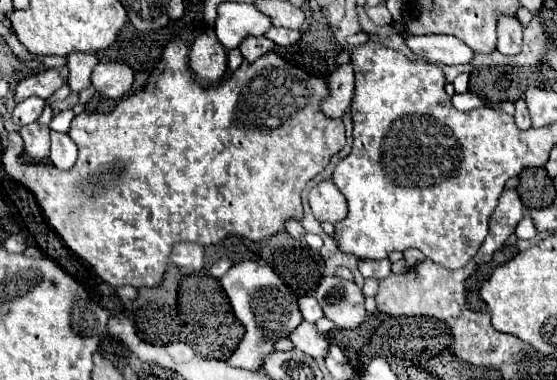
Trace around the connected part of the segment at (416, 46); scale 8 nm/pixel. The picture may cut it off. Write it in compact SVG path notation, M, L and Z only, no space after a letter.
M428 34L428 36L410 36L406 40L412 52L420 54L428 62L442 64L468 64L474 58L474 50L466 46L456 36L446 34Z

